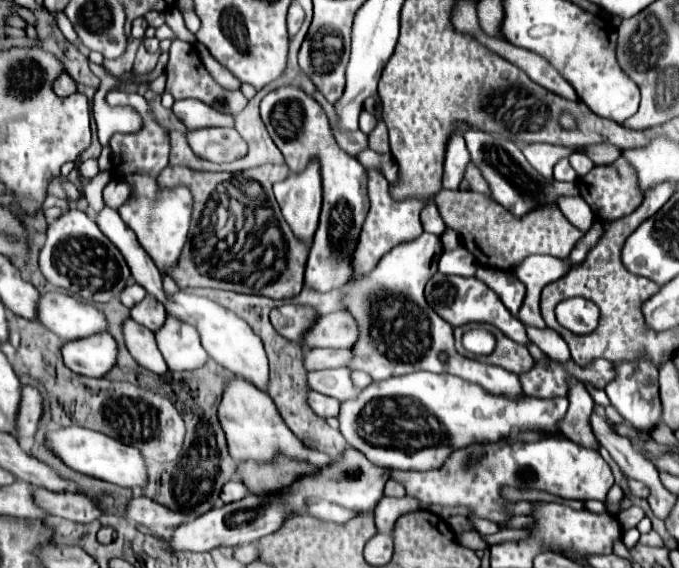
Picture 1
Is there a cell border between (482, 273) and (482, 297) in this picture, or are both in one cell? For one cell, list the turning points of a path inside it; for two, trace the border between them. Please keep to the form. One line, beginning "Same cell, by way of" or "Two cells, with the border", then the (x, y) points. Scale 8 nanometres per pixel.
Two cells, with the border (475, 276), (487, 285), (489, 289), (492, 289), (492, 292), (496, 293), (496, 296), (503, 302), (503, 305), (511, 312), (511, 315), (517, 317)

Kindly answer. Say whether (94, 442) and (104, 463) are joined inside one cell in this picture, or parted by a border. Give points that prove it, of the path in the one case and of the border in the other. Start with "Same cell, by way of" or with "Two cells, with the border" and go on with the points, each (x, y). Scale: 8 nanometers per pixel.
Same cell, by way of (95, 455)

